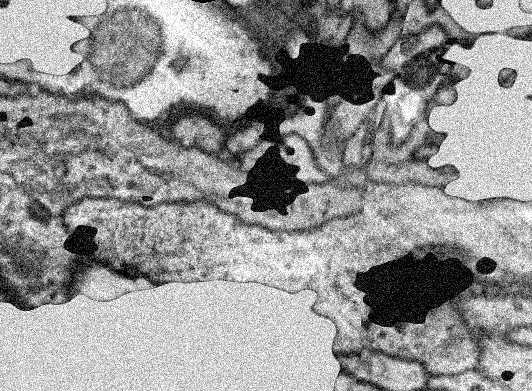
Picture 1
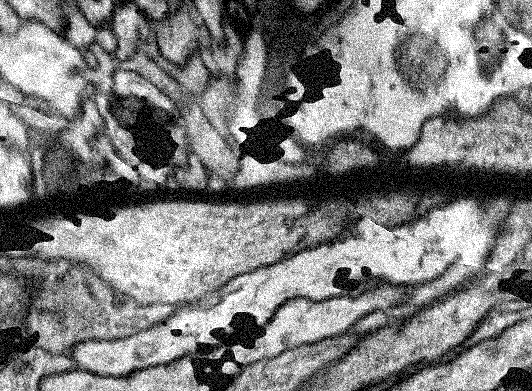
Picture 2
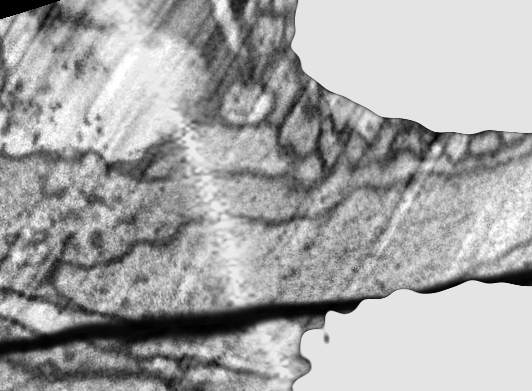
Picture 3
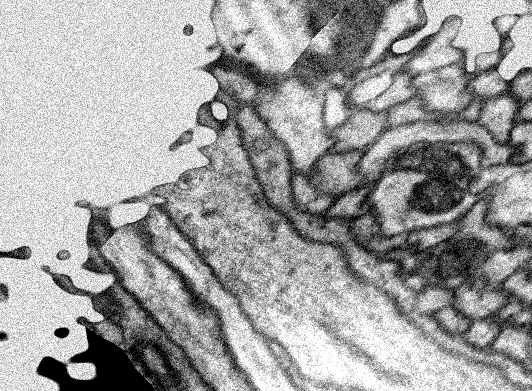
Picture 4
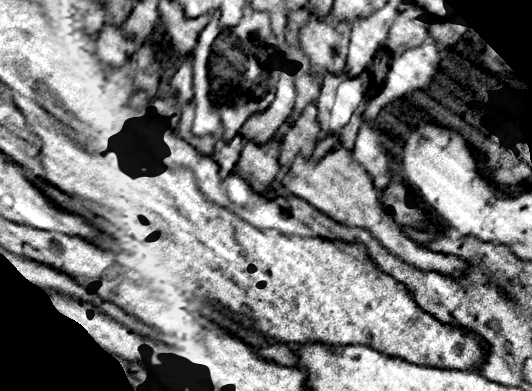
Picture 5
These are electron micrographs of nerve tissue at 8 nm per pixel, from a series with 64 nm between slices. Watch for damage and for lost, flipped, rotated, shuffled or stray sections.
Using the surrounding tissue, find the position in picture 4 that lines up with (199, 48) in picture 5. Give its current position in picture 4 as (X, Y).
(448, 221)

